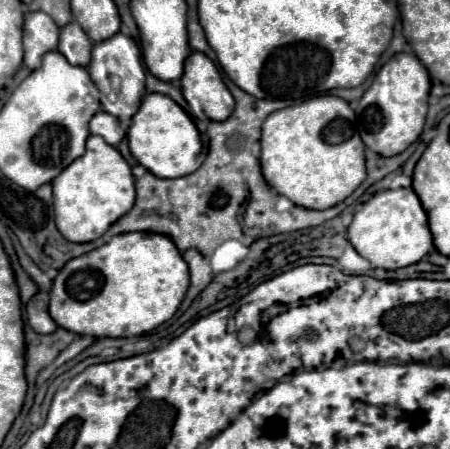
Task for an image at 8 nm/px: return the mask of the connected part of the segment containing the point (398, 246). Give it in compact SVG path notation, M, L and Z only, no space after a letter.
M387 189L375 193L361 211L355 213L347 229L347 239L371 267L399 269L419 263L433 247L425 209L413 189Z

